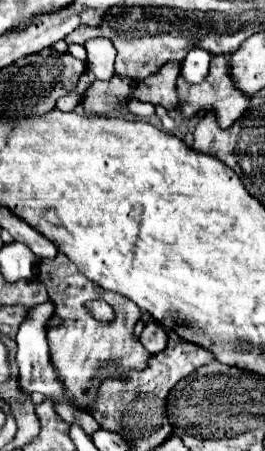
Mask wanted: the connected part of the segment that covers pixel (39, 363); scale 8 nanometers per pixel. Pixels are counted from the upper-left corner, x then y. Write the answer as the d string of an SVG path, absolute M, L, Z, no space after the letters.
M45 302L37 308L31 308L17 332L17 364L21 370L21 388L25 392L41 392L43 396L53 396L57 402L65 402L65 394L61 392L61 384L57 384L57 372L53 372L53 364L49 364L49 342L47 342L47 320L53 316L53 304Z

